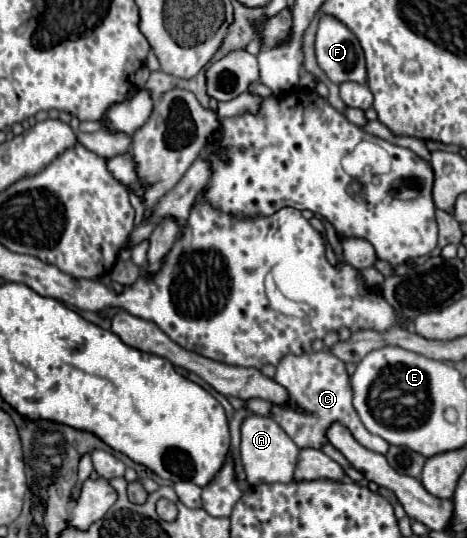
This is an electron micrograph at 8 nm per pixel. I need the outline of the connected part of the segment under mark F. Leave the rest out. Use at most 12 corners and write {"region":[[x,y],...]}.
{"region":[[323,16],[317,64],[335,84],[367,84],[355,34]]}

